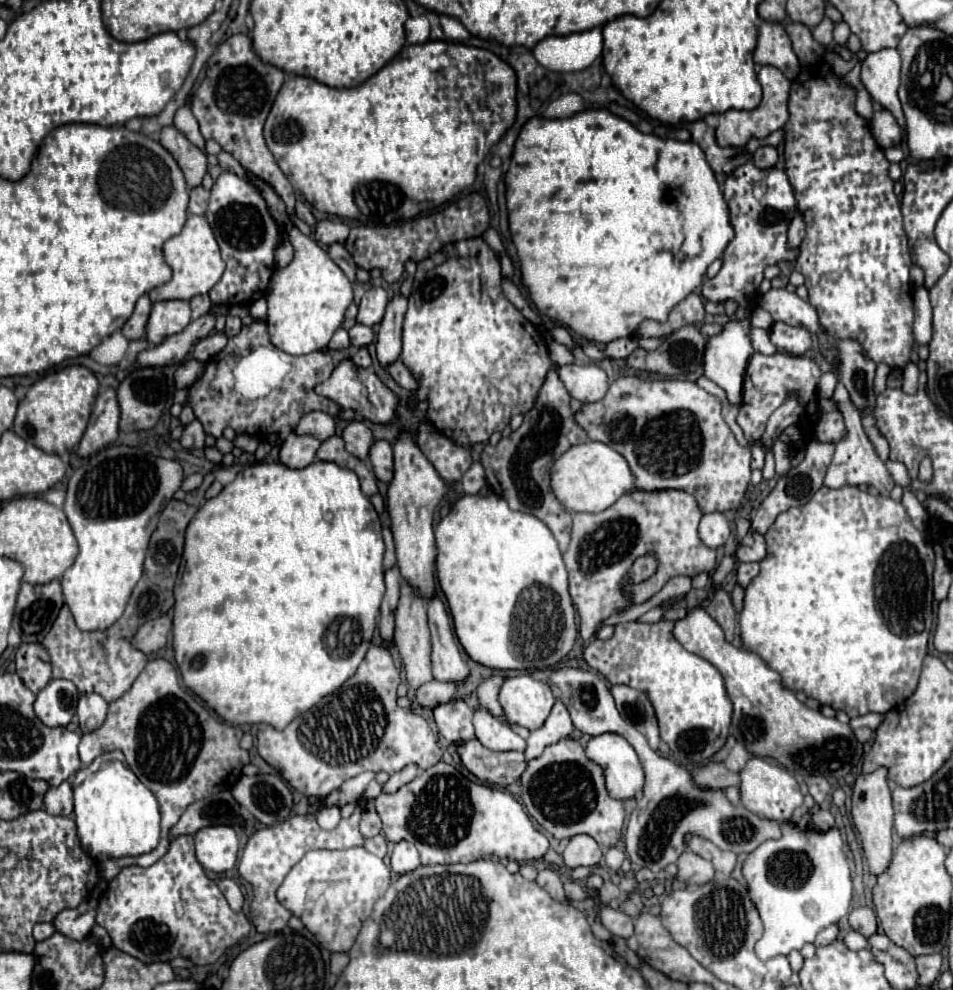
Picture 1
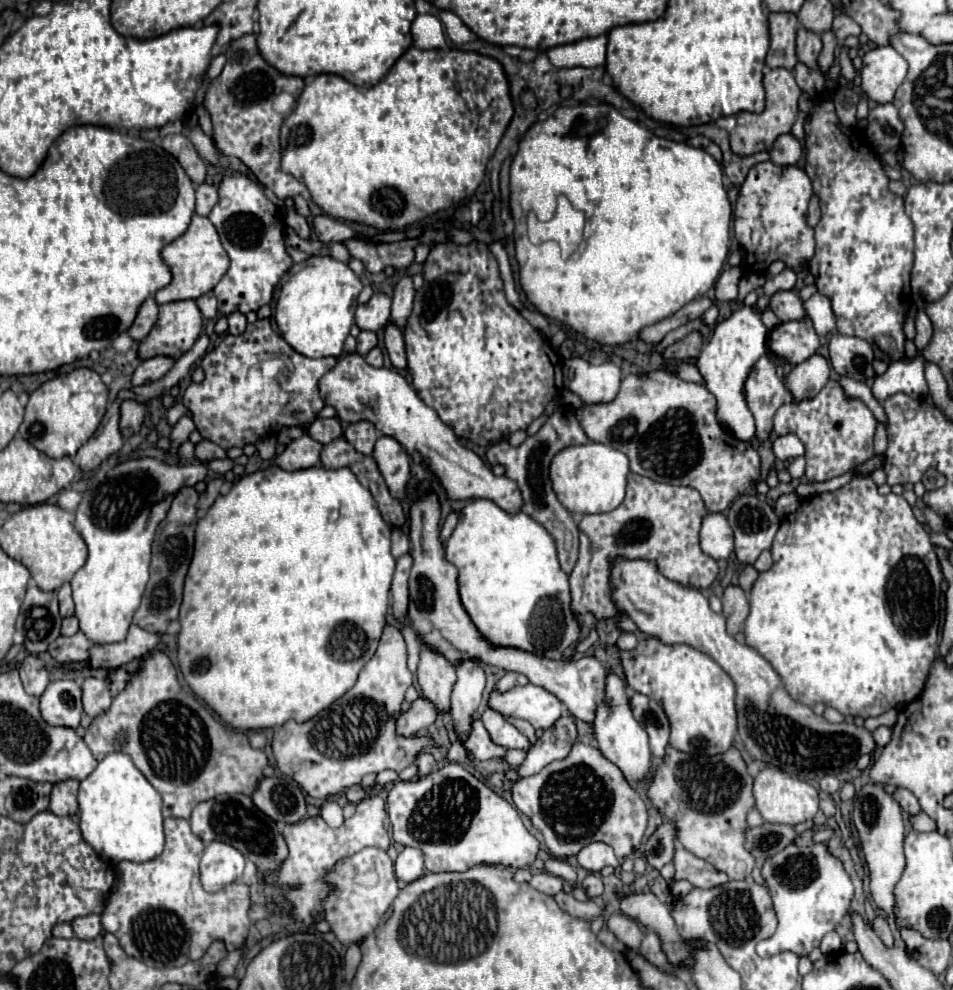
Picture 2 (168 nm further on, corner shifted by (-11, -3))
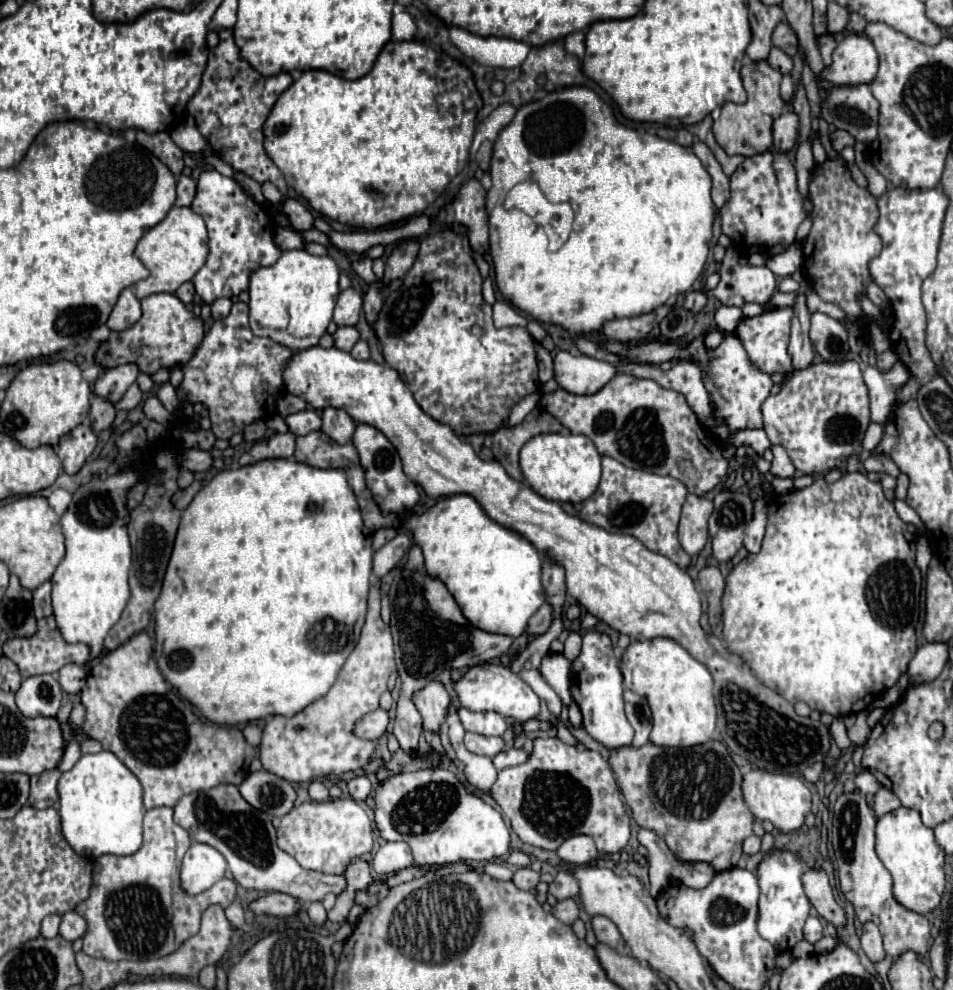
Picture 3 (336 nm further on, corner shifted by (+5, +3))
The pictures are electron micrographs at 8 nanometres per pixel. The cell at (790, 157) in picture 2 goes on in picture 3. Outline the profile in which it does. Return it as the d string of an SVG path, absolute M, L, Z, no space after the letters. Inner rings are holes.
M784 112L780 118L774 122L774 148L778 152L788 152L796 142L798 142L798 128L800 120L794 112Z

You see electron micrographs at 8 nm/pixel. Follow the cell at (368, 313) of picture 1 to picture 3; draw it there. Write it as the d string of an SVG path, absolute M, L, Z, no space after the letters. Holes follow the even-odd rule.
M348 288L340 292L332 320L338 326L354 326L360 318L360 312L362 312L362 294L356 292L354 288Z

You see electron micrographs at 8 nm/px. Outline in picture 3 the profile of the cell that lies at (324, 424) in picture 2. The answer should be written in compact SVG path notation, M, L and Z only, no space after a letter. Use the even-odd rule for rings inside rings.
M306 408L306 410L302 410L302 412L290 414L290 416L286 416L284 420L286 420L290 432L296 434L296 436L310 434L310 432L314 432L314 430L320 430L320 426L322 426L320 414L318 414L316 410L312 410L312 408Z

